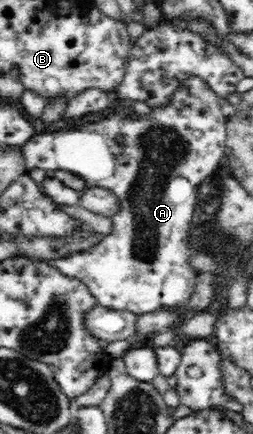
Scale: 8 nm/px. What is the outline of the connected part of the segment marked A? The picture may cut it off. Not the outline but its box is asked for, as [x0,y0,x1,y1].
[23,76,227,315]

